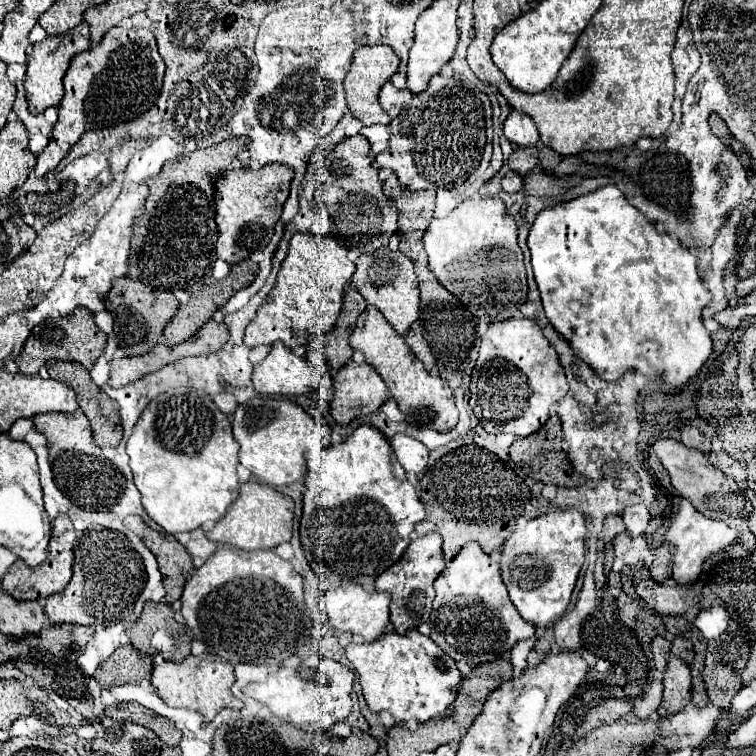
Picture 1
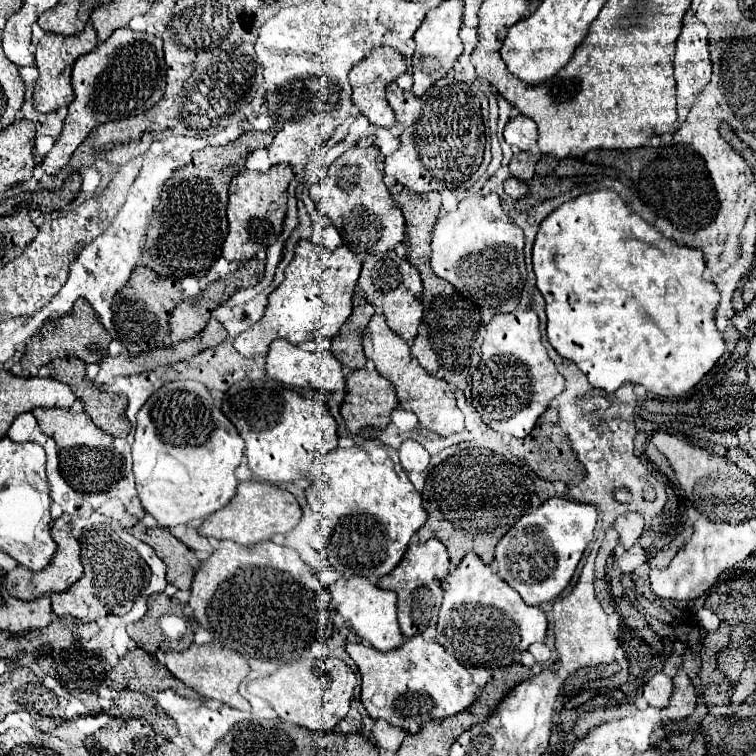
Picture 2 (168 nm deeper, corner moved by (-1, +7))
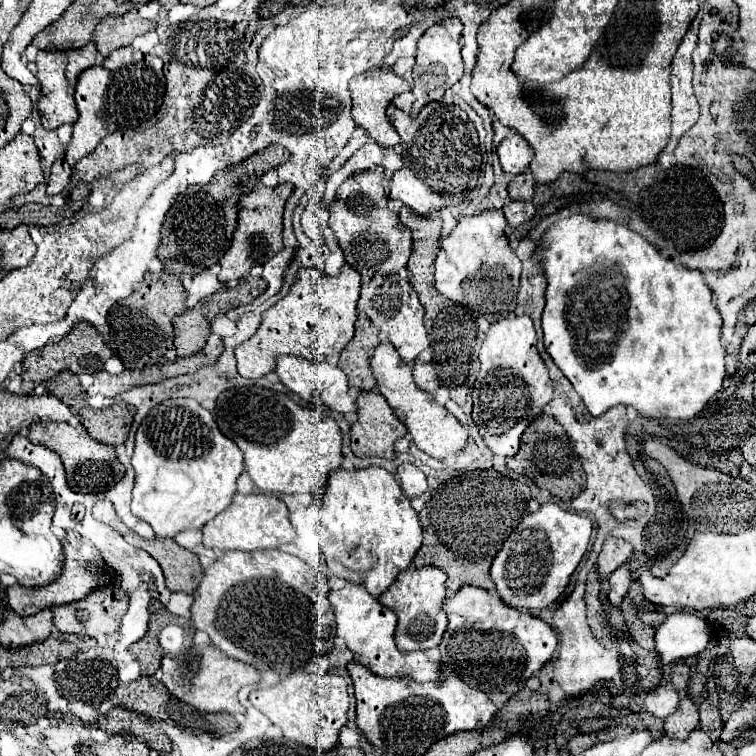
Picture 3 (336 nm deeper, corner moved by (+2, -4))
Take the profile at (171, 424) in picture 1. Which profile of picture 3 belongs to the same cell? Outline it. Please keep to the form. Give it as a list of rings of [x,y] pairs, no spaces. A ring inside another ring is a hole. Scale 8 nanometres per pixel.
[[[190,398],[166,400],[152,408],[136,432],[132,466],[136,470],[132,512],[140,520],[146,520],[162,538],[174,538],[186,528],[202,528],[206,522],[224,512],[232,504],[236,480],[244,470],[240,448],[220,432],[214,416]]]

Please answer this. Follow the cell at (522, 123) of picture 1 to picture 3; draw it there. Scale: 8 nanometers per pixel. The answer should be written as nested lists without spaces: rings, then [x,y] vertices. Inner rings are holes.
[[[512,134],[504,138],[496,150],[500,166],[504,174],[516,176],[520,172],[526,172],[528,164],[534,158],[534,150],[528,146],[528,142],[520,134]]]

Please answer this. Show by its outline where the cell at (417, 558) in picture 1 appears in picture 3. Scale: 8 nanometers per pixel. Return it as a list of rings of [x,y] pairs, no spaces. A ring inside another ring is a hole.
[[[410,566],[406,572],[402,572],[394,584],[378,598],[380,604],[390,608],[398,616],[396,626],[396,646],[400,652],[414,652],[414,650],[428,650],[436,648],[442,640],[442,634],[446,632],[446,614],[442,610],[442,602],[446,596],[446,574],[440,568],[424,566],[416,568]]]

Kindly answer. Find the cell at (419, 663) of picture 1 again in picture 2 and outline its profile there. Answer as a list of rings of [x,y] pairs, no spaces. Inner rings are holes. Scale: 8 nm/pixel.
[[[421,635],[405,639],[401,647],[387,653],[363,643],[349,643],[347,653],[359,667],[363,679],[361,703],[367,713],[373,719],[385,719],[409,733],[419,731],[429,719],[443,719],[463,711],[479,693],[469,671],[439,643],[425,641]]]

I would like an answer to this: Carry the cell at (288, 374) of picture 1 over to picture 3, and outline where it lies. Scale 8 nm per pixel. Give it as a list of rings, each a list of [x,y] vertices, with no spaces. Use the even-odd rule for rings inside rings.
[[[280,356],[278,366],[276,366],[276,374],[280,376],[280,380],[284,382],[286,388],[290,388],[294,394],[298,394],[306,402],[324,404],[330,410],[336,410],[340,414],[356,412],[356,402],[348,392],[350,390],[348,376],[334,364],[328,364],[328,362],[318,364],[318,362],[310,362],[306,358],[298,358],[298,356]]]

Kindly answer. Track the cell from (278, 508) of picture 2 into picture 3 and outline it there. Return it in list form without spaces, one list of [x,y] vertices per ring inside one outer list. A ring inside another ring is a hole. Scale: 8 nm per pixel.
[[[236,494],[228,510],[210,520],[204,528],[204,546],[220,550],[262,550],[278,548],[296,538],[296,532],[288,520],[288,508],[272,494]]]

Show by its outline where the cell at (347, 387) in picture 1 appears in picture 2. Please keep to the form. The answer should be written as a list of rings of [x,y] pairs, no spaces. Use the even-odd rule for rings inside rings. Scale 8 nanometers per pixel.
[[[365,369],[349,371],[345,385],[347,385],[347,389],[345,389],[345,401],[341,405],[341,417],[347,425],[347,429],[351,433],[357,433],[359,429],[363,429],[367,425],[375,425],[375,427],[383,429],[389,423],[391,411],[399,405],[393,385],[385,377],[379,377],[377,371],[365,371]]]

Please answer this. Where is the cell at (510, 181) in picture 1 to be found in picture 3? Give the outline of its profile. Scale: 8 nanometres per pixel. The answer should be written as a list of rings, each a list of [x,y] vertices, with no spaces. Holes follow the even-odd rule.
[[[508,202],[504,206],[504,216],[510,226],[520,226],[528,222],[534,214],[536,214],[536,208],[530,202]]]

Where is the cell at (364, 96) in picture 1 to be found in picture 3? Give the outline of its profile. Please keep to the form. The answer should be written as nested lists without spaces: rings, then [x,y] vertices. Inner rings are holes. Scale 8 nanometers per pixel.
[[[370,70],[364,72],[360,76],[354,76],[350,80],[350,92],[352,92],[352,118],[358,126],[366,128],[366,132],[382,146],[382,148],[394,148],[400,142],[398,132],[394,130],[394,126],[388,122],[386,118],[386,108],[392,104],[392,100],[402,94],[408,92],[410,84],[396,76],[392,70]]]

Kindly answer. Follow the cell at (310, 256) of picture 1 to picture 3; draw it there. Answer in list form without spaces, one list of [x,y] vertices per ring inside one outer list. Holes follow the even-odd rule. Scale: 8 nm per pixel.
[[[348,264],[340,276],[316,276],[314,268],[298,272],[288,296],[264,312],[264,320],[256,334],[236,348],[238,372],[244,378],[262,378],[276,368],[276,358],[292,354],[308,360],[320,360],[340,354],[354,336],[356,302],[360,298],[360,274]]]

